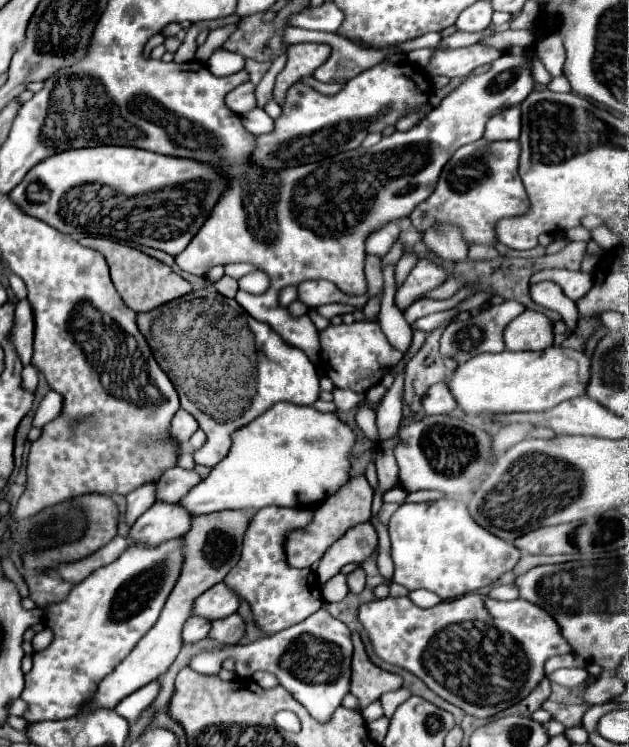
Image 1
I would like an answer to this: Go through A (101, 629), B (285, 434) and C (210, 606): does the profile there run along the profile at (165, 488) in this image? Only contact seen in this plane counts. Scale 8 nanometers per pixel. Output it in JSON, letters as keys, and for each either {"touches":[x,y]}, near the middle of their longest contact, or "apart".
{"A":"apart","B":{"touches":[189,491]},"C":"apart"}

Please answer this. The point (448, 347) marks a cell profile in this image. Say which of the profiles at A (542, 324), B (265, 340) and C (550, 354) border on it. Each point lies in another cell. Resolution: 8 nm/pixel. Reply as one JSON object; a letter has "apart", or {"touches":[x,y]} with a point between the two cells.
{"A":{"touches":[507,325]},"B":"apart","C":{"touches":[481,353]}}

